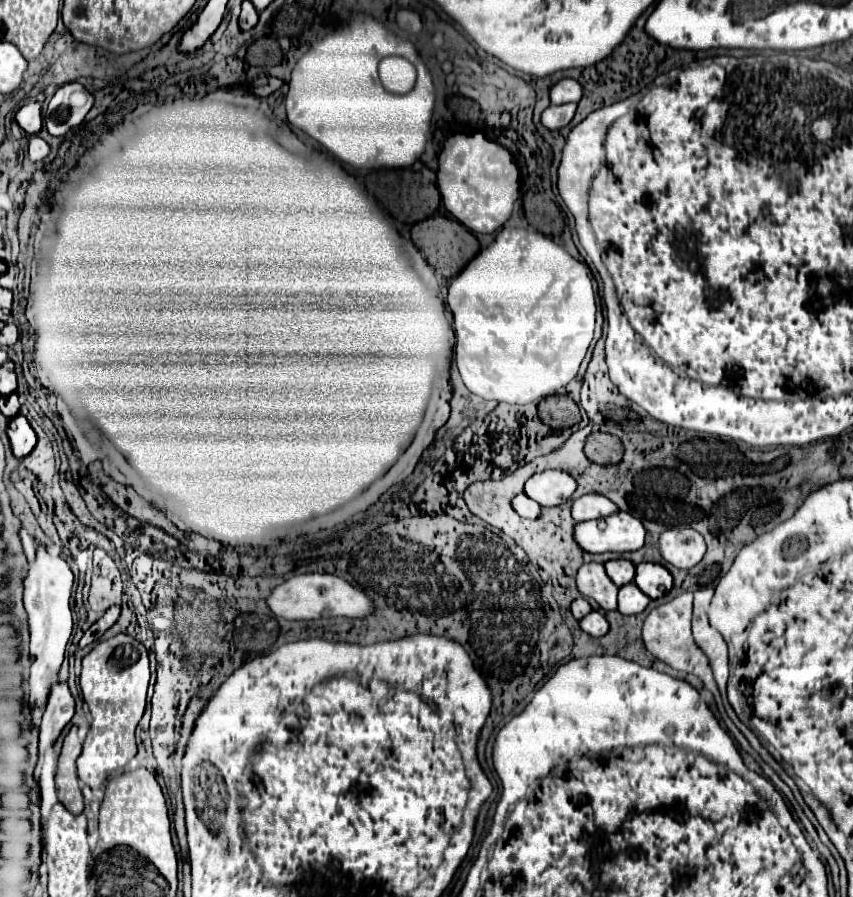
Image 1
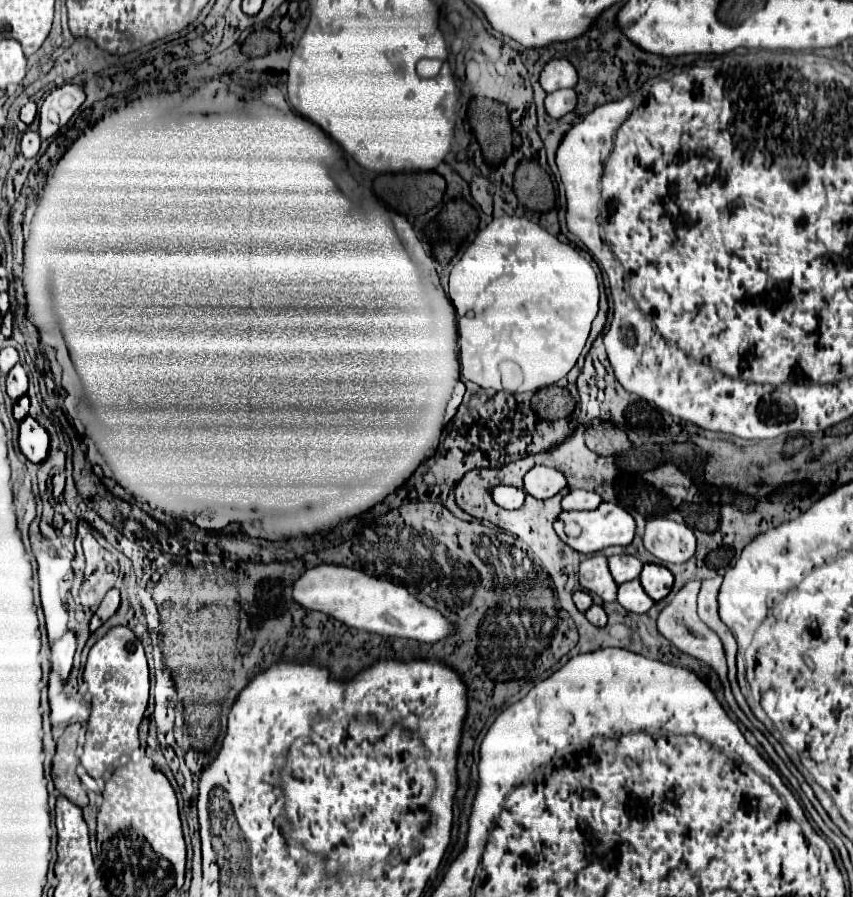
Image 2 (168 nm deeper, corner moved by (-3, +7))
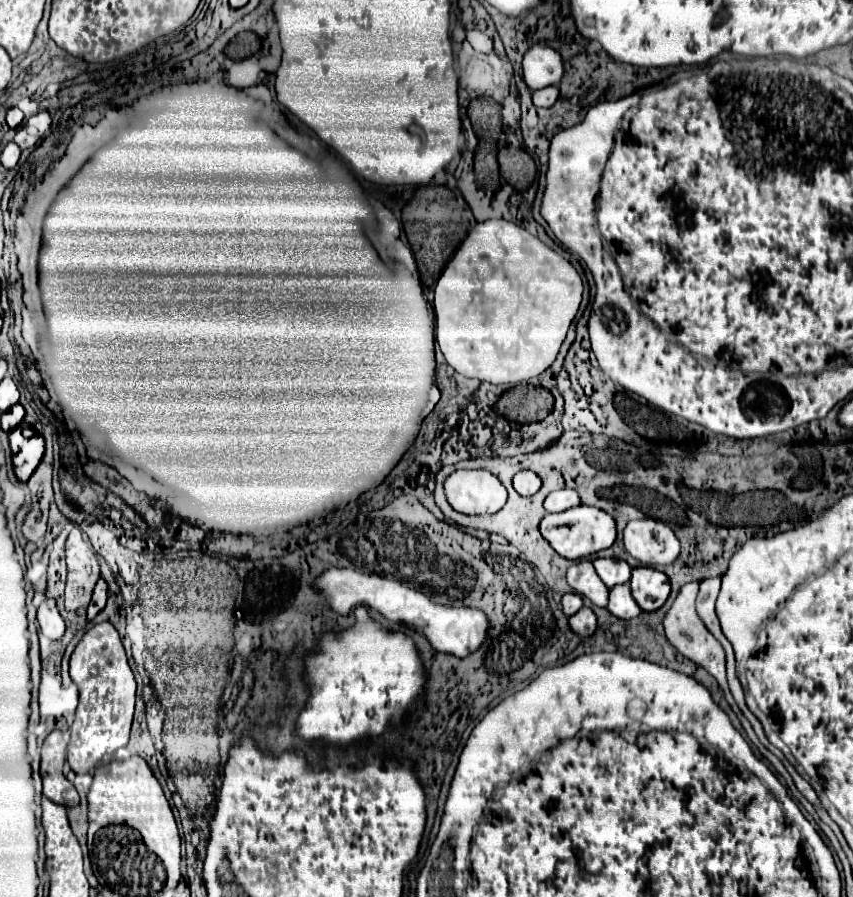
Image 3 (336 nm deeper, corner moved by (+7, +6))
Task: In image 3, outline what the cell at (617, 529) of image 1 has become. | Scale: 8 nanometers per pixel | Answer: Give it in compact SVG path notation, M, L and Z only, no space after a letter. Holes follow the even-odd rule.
M579 505L561 513L549 513L541 521L541 535L547 539L547 543L565 559L581 559L589 557L601 549L607 549L615 541L615 521L609 513L589 507L589 505Z

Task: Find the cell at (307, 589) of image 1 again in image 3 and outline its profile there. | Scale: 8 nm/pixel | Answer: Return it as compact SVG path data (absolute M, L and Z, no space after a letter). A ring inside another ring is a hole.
M329 569L317 579L317 587L327 595L327 601L333 611L347 615L355 605L365 603L371 609L379 611L385 619L393 623L405 623L411 629L417 629L423 633L429 643L441 651L441 653L451 653L457 657L467 657L475 653L483 641L489 635L491 623L483 611L473 609L473 607L447 607L433 603L427 595L421 591L415 591L395 579L387 579L381 575L367 575L355 569Z

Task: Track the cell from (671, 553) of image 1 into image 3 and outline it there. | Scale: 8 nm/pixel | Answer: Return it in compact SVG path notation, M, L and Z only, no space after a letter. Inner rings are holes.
M653 519L629 521L623 531L623 545L631 557L645 565L669 565L679 555L679 539L667 523L653 523Z

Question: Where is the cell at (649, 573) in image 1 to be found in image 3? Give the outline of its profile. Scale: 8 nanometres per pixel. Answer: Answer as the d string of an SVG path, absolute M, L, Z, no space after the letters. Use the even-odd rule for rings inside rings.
M635 567L629 585L641 611L657 611L665 605L671 593L669 577L651 567Z

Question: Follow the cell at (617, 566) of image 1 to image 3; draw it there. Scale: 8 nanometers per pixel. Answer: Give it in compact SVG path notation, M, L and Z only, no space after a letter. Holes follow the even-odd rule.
M595 559L593 565L597 575L609 589L621 583L629 583L631 579L631 567L623 559Z

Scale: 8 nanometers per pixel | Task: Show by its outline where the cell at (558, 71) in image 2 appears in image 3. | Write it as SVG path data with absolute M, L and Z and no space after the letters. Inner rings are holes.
M545 45L529 47L523 55L523 77L529 89L559 85L563 77L563 61L559 53Z

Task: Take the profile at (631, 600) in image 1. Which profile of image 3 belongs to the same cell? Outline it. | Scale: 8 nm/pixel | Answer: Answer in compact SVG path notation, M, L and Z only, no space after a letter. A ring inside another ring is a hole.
M617 585L611 589L607 609L611 611L611 615L615 615L619 619L635 619L641 613L639 605L635 603L635 599L631 595L629 585Z

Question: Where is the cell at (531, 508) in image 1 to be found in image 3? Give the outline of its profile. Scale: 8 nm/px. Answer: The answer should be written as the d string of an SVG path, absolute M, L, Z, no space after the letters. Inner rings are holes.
M483 469L453 471L445 477L447 503L463 515L497 513L507 501L501 481Z

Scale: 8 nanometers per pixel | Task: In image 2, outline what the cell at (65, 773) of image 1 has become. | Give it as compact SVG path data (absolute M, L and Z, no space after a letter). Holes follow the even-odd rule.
M71 724L63 732L63 736L57 740L57 754L53 760L53 784L63 794L77 806L87 806L87 792L81 786L81 780L75 774L75 768L79 764L77 758L77 736L79 736L81 724Z

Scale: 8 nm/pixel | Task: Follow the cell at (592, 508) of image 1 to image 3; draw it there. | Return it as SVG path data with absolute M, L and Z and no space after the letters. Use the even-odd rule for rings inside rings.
M561 489L561 491L549 493L543 507L547 509L547 513L561 513L561 511L567 511L571 507L577 507L579 503L581 501L579 501L577 491L573 491L573 489Z

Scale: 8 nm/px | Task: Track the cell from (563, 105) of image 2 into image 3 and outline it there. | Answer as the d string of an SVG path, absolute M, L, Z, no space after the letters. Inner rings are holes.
M553 85L533 91L533 103L535 103L535 107L551 107L551 103L555 103L557 99L559 99L559 89L553 87Z

